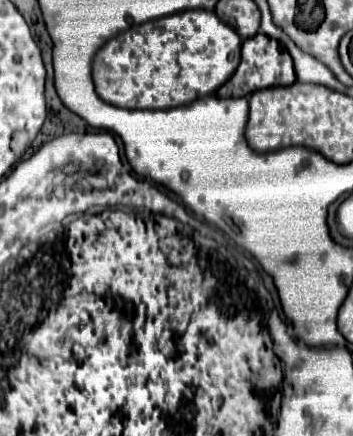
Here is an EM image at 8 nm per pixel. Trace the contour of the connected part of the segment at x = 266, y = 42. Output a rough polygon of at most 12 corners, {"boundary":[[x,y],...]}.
{"boundary":[[265,33],[245,39],[243,63],[217,89],[249,97],[297,81],[285,45]]}

